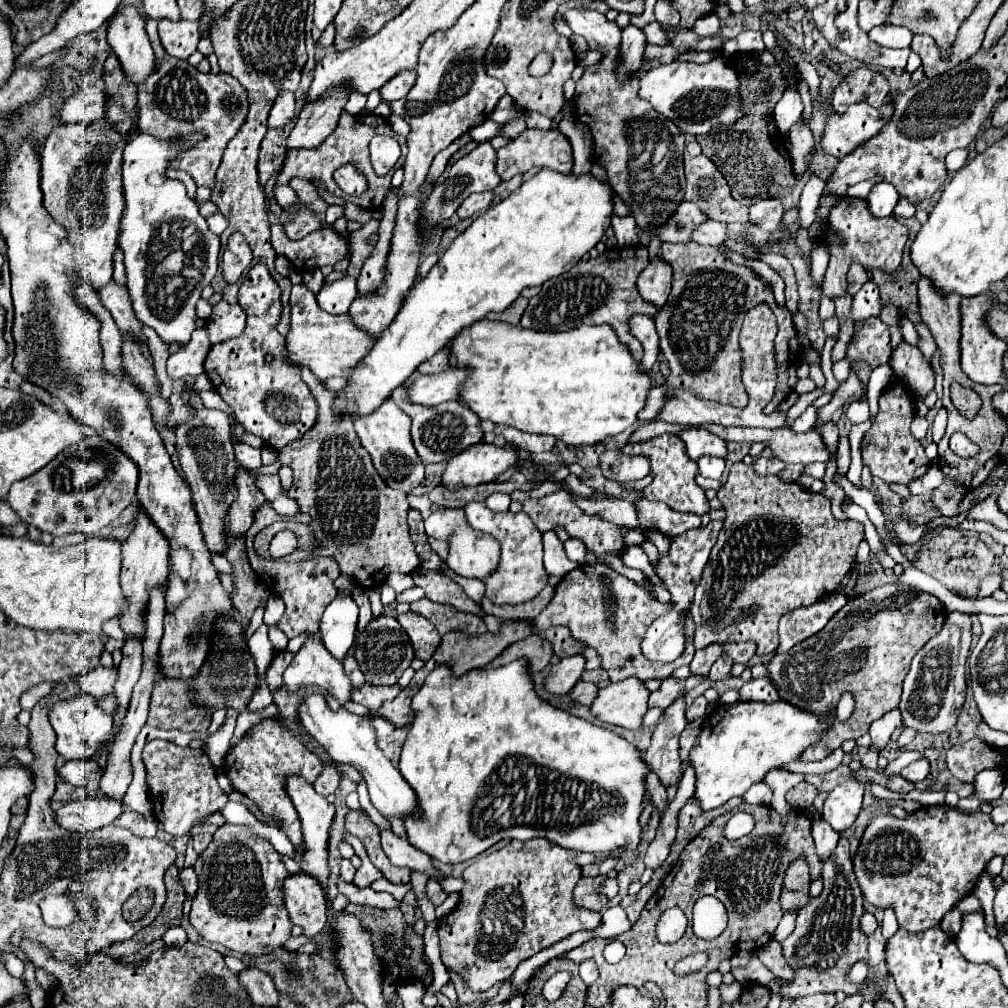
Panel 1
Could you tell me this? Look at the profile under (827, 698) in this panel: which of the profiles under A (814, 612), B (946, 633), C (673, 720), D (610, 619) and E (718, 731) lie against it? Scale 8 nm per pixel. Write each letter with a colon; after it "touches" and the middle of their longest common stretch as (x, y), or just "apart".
A: touches (816, 632)
B: touches (915, 655)
C: apart
D: apart
E: touches (800, 708)

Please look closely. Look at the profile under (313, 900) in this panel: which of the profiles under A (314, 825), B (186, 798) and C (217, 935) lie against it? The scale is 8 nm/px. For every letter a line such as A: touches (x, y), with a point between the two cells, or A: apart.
A: touches (314, 879)
B: apart
C: touches (284, 901)

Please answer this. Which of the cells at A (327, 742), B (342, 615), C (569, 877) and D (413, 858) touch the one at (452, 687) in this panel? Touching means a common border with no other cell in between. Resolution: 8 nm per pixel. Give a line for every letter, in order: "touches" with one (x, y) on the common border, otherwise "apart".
A: touches (413, 792)
B: apart
C: touches (547, 840)
D: touches (418, 849)

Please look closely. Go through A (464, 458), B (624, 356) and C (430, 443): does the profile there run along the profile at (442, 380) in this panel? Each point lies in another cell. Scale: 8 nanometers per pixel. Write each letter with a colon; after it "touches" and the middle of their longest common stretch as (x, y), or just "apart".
A: apart
B: touches (465, 377)
C: touches (424, 404)

